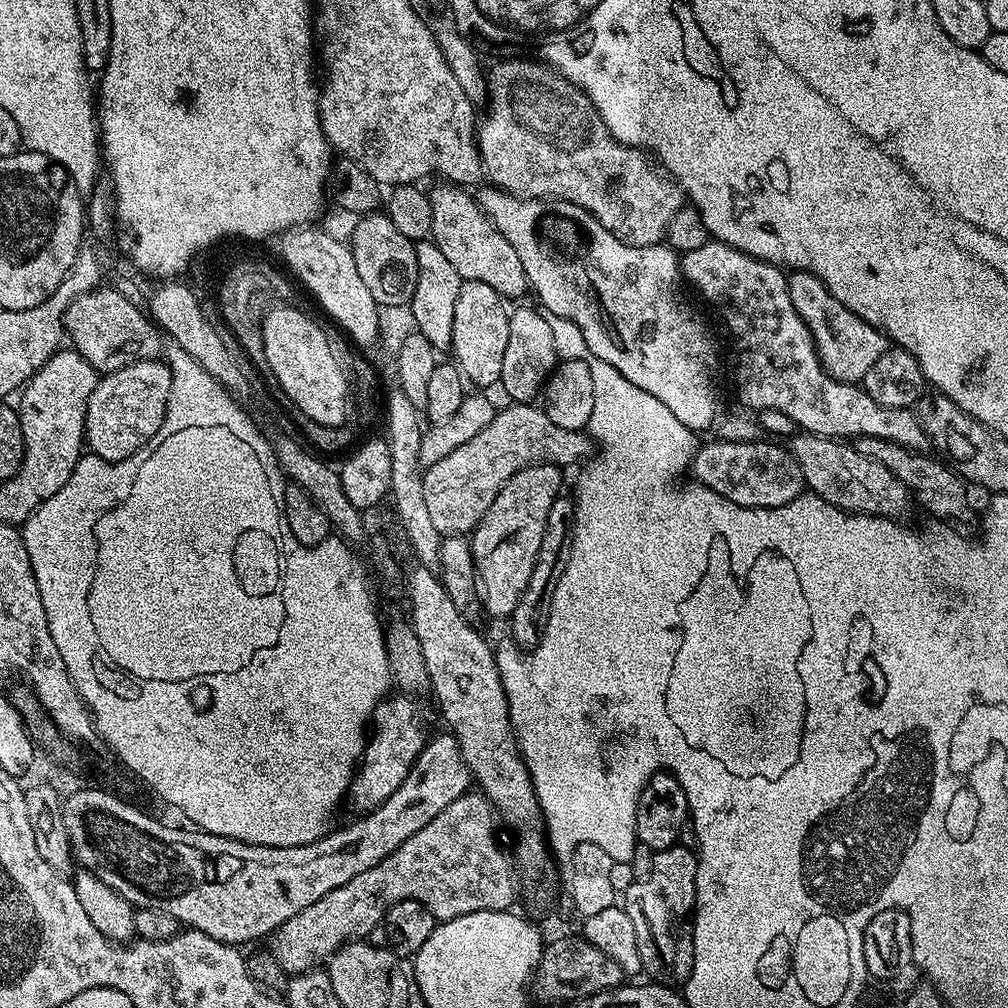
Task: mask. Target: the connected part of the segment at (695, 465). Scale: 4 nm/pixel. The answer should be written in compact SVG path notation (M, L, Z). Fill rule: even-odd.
M716 438L713 444L701 443L690 465L695 483L705 484L743 508L777 508L794 502L806 488L802 470L787 447L779 448L779 443L767 444L766 440L734 442Z

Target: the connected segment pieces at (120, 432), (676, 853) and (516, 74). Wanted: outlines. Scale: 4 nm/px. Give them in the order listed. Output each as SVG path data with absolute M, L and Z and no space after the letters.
M157 358L154 360L135 360L130 366L126 366L117 372L109 372L101 375L94 386L94 394L90 394L90 402L86 410L86 418L84 419L84 438L86 441L86 448L89 453L103 460L109 460L111 464L119 460L130 458L140 448L146 448L152 443L153 438L160 432L160 428L164 425L164 415L168 409L168 399L172 396L172 371L168 368L167 363L163 359Z
M679 842L663 848L654 858L654 874L646 882L637 880L622 894L622 907L634 922L642 972L649 981L665 986L682 986L694 966L692 918L696 907L696 862L698 856Z
M539 59L532 60L504 60L501 64L496 64L486 72L486 97L488 96L488 113L483 113L478 124L476 134L476 146L480 150L480 166L487 183L494 188L500 188L504 192L512 192L516 196L525 198L551 198L553 200L566 200L570 204L576 204L579 208L584 208L591 216L595 216L606 230L614 233L619 240L625 240L628 244L633 244L641 248L651 244L659 244L667 237L670 218L678 214L678 210L685 207L686 197L680 185L672 179L671 175L665 174L641 149L630 148L620 144L610 134L606 122L598 114L598 110L590 102L590 98L576 84L572 84L562 73L555 68L549 68L547 64Z

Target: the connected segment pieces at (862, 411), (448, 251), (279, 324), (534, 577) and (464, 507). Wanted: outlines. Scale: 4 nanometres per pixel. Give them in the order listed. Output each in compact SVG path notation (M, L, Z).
M709 239L706 246L698 246L698 250L690 250L680 256L680 270L685 281L700 291L701 298L720 311L729 334L736 339L736 396L746 407L756 408L757 413L778 410L786 414L797 429L814 436L869 436L893 440L898 446L913 450L923 449L928 444L928 435L912 408L882 406L874 402L874 398L870 398L860 384L836 380L824 369L806 322L798 318L798 310L794 310L794 302L790 302L788 276L777 265L754 258L729 244Z
M440 182L436 189L428 192L430 210L434 210L434 226L430 239L436 243L438 250L442 250L442 255L454 265L454 270L458 270L461 281L486 282L490 290L505 298L520 296L524 291L527 293L530 285L526 278L526 270L522 270L518 250L514 250L514 246L506 242L506 238L497 230L491 218L480 209L477 197L473 193L471 196L468 192L471 191L467 187L451 182Z
M292 306L273 307L265 311L260 329L267 371L276 379L275 387L288 394L291 402L314 422L326 427L343 425L348 420L348 412L350 416L348 372L338 366L323 327Z
M568 494L560 495L554 502L554 506L550 506L550 518L546 518L546 530L542 534L542 546L538 546L538 558L534 562L530 582L526 582L526 590L522 590L522 598L518 598L518 606L514 606L510 617L510 623L512 623L511 643L519 644L525 650L535 648L546 630L548 611L557 591L556 587L566 570L566 562L570 558L575 521L575 499Z
M512 402L507 406L497 411L486 430L474 434L470 442L458 446L454 454L446 454L442 462L434 462L423 473L426 506L441 537L472 533L482 514L490 510L490 502L498 498L498 490L518 470L531 464L579 465L593 455L594 441L587 431L562 430L562 426L550 422L543 407L532 402Z

